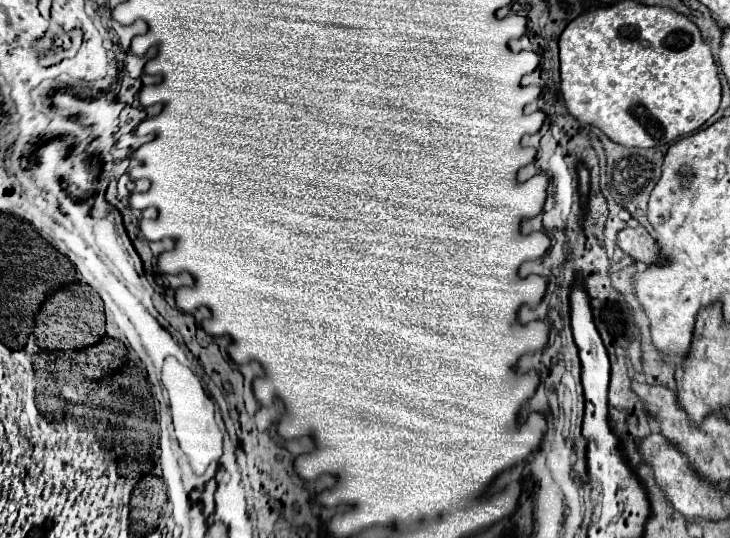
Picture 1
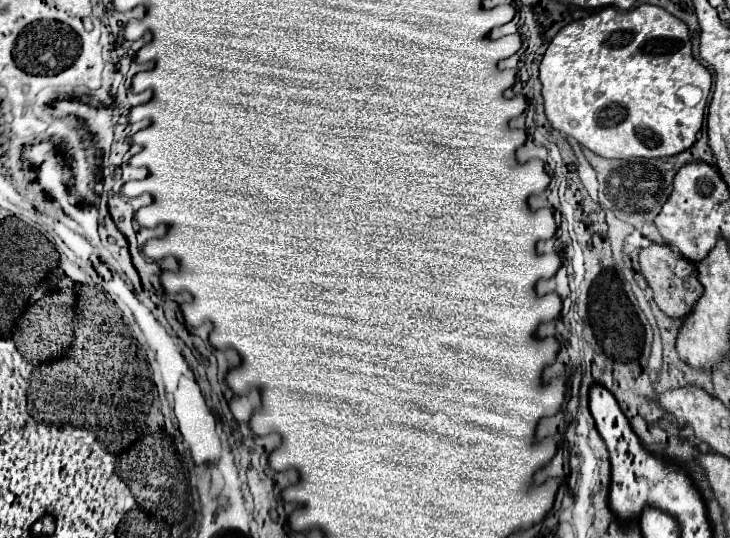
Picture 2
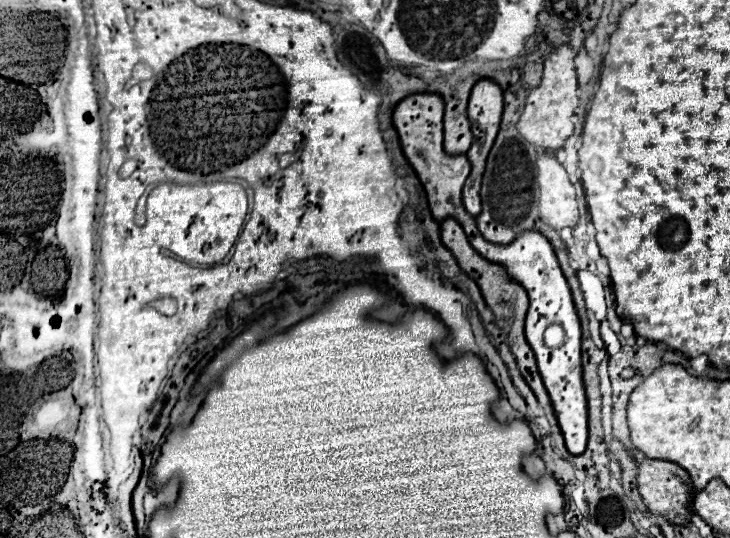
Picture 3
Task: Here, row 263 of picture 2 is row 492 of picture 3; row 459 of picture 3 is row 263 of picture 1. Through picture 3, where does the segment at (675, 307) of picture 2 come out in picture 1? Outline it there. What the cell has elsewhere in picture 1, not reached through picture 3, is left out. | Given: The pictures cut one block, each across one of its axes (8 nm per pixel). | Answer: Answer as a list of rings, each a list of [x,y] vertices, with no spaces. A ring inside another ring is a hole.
[[[634,226],[634,228],[624,228],[618,232],[618,246],[630,254],[634,260],[642,262],[642,264],[650,264],[656,262],[656,242],[654,238],[648,234],[648,230],[644,226]]]

